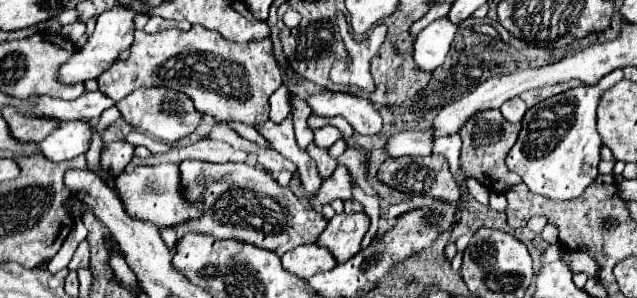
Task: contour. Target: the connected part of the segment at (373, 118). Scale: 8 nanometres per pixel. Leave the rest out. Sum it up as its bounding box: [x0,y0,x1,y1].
[305,90,381,136]

